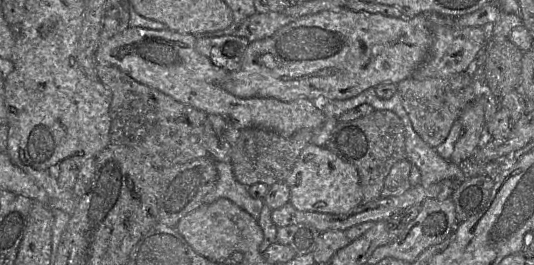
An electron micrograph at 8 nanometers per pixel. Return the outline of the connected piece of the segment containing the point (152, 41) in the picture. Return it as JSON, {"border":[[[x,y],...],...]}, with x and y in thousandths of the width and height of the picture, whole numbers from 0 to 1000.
{"border":[[[242,98],[200,158],[185,166],[178,230],[180,242],[215,249],[255,306],[386,430],[412,434],[446,491],[491,479],[528,517],[543,517],[562,487],[590,494],[607,464],[601,389],[573,370],[534,385],[515,370],[448,370],[434,358],[416,325],[429,272],[371,200],[365,162],[367,136],[358,128]]]}

